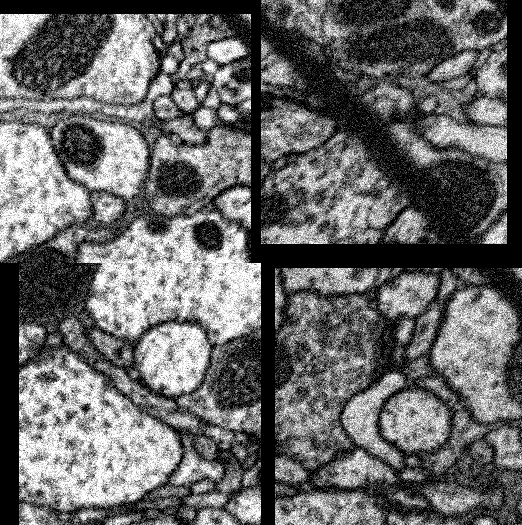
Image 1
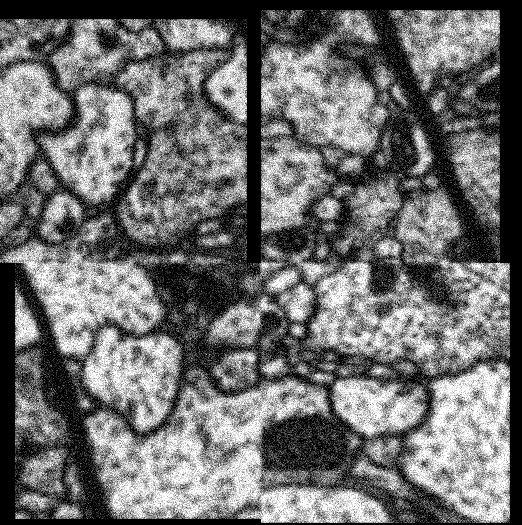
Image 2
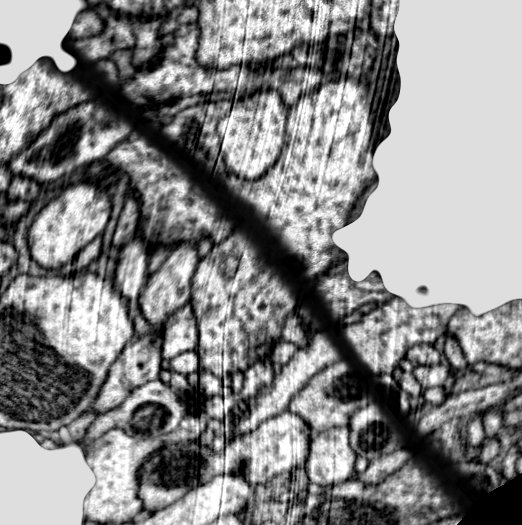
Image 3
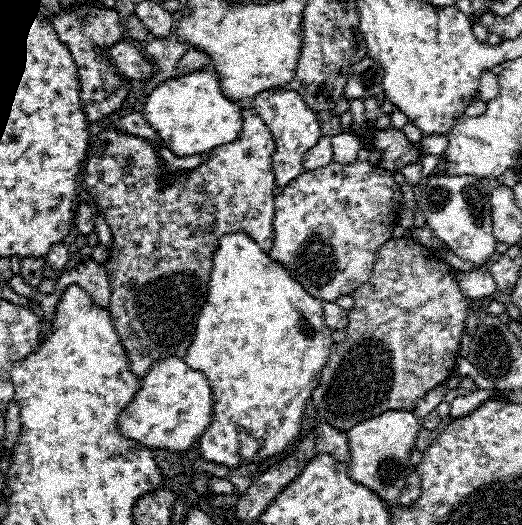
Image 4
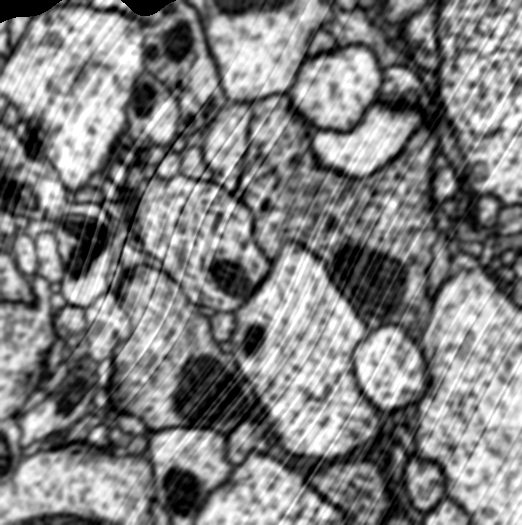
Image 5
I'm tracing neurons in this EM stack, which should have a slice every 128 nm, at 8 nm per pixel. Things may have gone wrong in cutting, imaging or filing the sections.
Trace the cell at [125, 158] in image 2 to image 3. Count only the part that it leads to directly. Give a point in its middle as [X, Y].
[71, 220]

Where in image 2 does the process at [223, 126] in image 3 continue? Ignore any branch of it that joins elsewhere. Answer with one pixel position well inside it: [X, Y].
[144, 376]

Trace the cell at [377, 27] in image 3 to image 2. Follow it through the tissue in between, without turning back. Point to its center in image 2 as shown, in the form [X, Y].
[237, 369]

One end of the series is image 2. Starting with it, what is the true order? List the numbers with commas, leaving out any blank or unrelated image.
2, 4, 5, 1, 3

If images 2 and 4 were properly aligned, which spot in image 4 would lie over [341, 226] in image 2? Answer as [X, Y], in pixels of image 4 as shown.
[379, 112]

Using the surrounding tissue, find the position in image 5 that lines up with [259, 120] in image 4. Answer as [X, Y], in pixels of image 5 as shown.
[257, 115]

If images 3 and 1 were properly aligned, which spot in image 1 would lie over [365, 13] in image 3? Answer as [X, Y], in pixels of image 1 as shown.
[31, 354]

